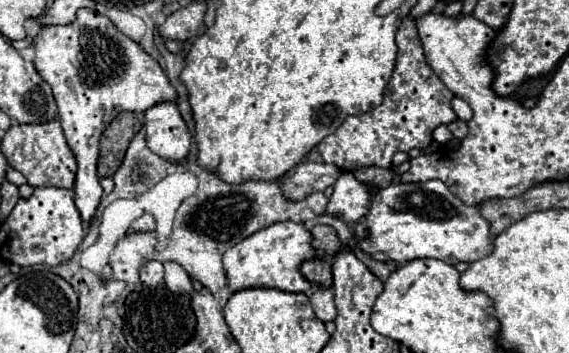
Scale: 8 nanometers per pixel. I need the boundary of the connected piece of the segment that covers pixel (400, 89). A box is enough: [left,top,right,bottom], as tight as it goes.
[319,16,457,172]

